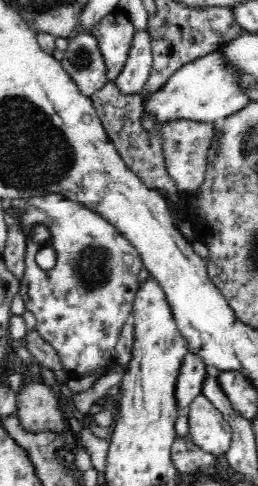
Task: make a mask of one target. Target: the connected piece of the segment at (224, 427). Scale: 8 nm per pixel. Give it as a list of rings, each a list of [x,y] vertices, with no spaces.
[[[204,393],[190,402],[186,415],[187,438],[191,444],[215,458],[227,453],[231,443],[230,425]]]

